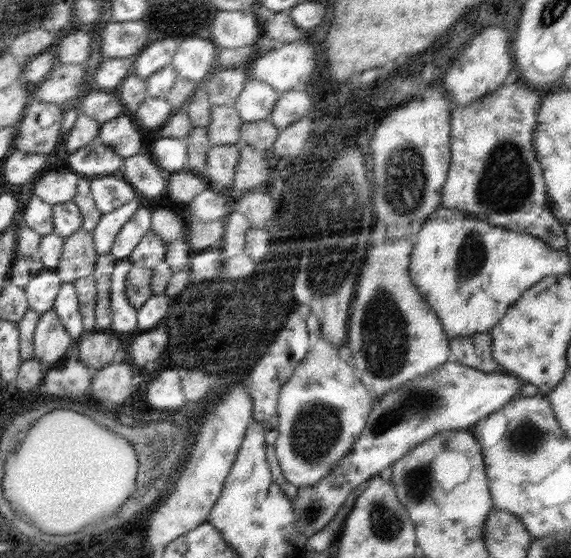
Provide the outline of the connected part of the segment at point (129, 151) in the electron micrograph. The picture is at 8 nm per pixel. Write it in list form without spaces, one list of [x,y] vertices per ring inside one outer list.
[[[123,113],[100,124],[97,141],[116,151],[123,159],[139,153],[143,137],[132,114]]]

